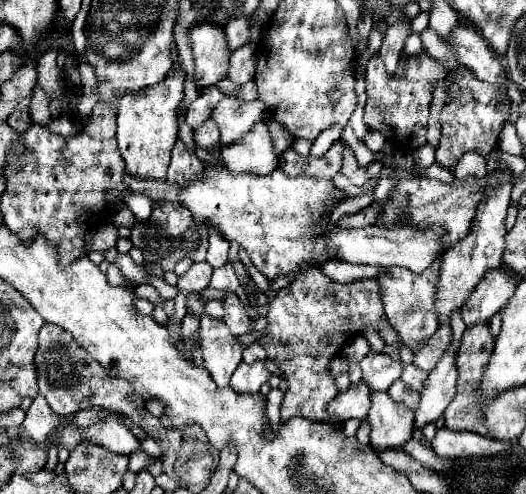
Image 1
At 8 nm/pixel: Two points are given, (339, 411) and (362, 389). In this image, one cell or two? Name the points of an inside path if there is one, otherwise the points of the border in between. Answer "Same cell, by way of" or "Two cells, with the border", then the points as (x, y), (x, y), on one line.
Same cell, by way of (353, 401)

